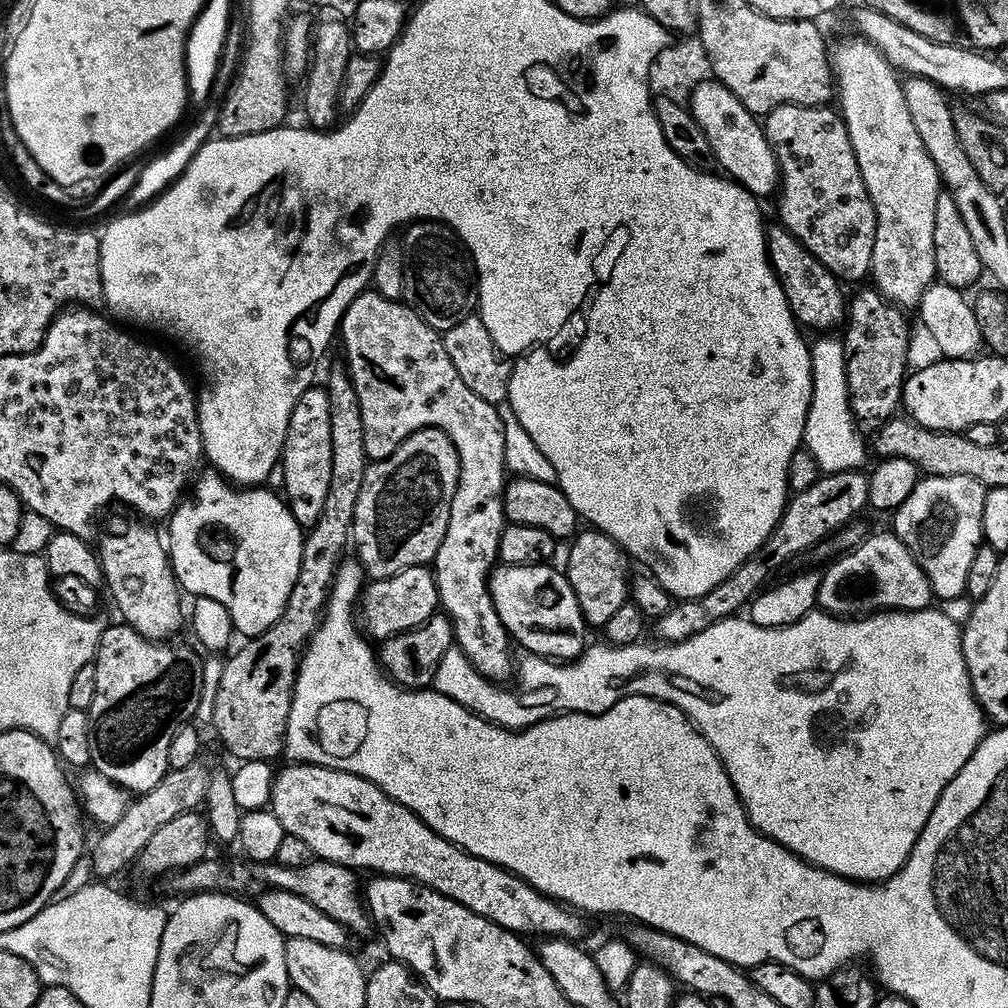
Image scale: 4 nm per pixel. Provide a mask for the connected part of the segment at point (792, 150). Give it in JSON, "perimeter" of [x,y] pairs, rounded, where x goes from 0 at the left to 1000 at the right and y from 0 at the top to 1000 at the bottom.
{"perimeter":[[[777,103],[768,109],[764,109],[762,114],[757,116],[756,126],[763,143],[766,144],[766,152],[770,155],[770,163],[774,167],[774,178],[772,180],[772,195],[774,194],[773,221],[777,222],[780,228],[784,228],[784,232],[788,232],[788,236],[792,236],[792,240],[796,240],[796,244],[800,244],[800,248],[804,248],[804,252],[808,252],[808,256],[812,256],[812,260],[815,260],[815,264],[819,264],[819,268],[826,270],[830,278],[840,280],[840,278],[853,278],[856,274],[858,277],[865,269],[865,253],[867,252],[867,236],[869,235],[869,209],[865,203],[865,197],[861,195],[859,181],[855,181],[855,173],[851,169],[851,157],[847,157],[847,149],[843,145],[837,116],[825,105]]]}

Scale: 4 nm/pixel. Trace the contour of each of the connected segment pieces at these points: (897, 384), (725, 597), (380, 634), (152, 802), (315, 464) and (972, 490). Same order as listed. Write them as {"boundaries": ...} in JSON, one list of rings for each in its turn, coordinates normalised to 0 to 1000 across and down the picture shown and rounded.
{"boundaries":[[[[860,284],[842,297],[839,318],[835,329],[837,349],[840,355],[840,391],[843,395],[845,414],[850,424],[859,431],[867,431],[890,410],[896,396],[897,378],[901,370],[901,347],[903,327],[898,309],[892,303],[878,297],[868,285]]],[[[846,466],[844,468],[822,468],[813,470],[806,481],[800,486],[789,489],[779,501],[778,509],[774,512],[770,525],[766,527],[762,537],[752,545],[748,550],[736,558],[736,562],[732,565],[728,565],[728,569],[724,569],[724,573],[720,573],[716,577],[712,577],[712,581],[708,581],[708,585],[704,585],[700,589],[696,589],[692,593],[685,593],[684,595],[676,595],[668,598],[663,607],[657,609],[650,616],[651,627],[655,630],[656,636],[664,639],[672,639],[681,633],[688,633],[688,629],[696,629],[696,625],[700,625],[700,621],[708,621],[708,617],[713,615],[721,615],[729,612],[730,607],[739,602],[745,596],[751,587],[755,586],[771,570],[777,560],[785,558],[789,552],[800,547],[801,544],[809,542],[813,536],[820,537],[822,533],[833,527],[838,520],[846,519],[850,515],[849,512],[853,507],[861,504],[861,474],[856,467]]],[[[416,560],[390,571],[362,578],[355,596],[355,611],[360,626],[366,632],[373,631],[372,634],[378,636],[423,617],[423,613],[435,605],[436,597],[433,572],[430,571],[428,563]]],[[[195,752],[188,756],[188,760],[180,762],[168,762],[167,767],[148,786],[138,787],[128,797],[127,802],[117,812],[117,815],[106,818],[103,825],[95,833],[91,841],[91,861],[96,865],[96,870],[111,871],[114,865],[122,863],[126,857],[134,858],[145,835],[154,827],[160,819],[165,819],[169,812],[177,812],[182,806],[193,806],[202,797],[204,788],[204,776],[206,775],[207,759],[201,758],[201,753]]],[[[324,384],[306,385],[300,395],[292,399],[282,445],[278,447],[276,468],[282,471],[280,492],[292,514],[299,525],[310,524],[319,510],[319,502],[323,502],[323,486],[327,486],[327,395]]],[[[918,471],[903,486],[903,494],[887,505],[884,527],[907,550],[919,569],[930,596],[950,593],[958,588],[958,569],[974,539],[976,481],[957,472]]]]}

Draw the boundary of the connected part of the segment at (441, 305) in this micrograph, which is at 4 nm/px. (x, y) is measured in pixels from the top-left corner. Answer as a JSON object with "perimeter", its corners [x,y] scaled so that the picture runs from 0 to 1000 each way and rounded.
{"perimeter":[[[431,218],[410,220],[400,227],[401,293],[405,305],[411,307],[434,329],[454,323],[458,315],[474,306],[472,263],[460,241],[444,223]]]}

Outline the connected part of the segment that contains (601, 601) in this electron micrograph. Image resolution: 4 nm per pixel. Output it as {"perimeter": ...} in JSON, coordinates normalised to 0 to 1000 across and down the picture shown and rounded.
{"perimeter":[[[586,522],[572,527],[566,533],[563,544],[563,557],[558,560],[558,566],[565,577],[565,585],[569,585],[569,593],[573,593],[573,601],[579,610],[580,620],[597,621],[605,617],[605,612],[613,606],[613,601],[624,598],[625,572],[623,560],[625,553],[609,534]]]}

